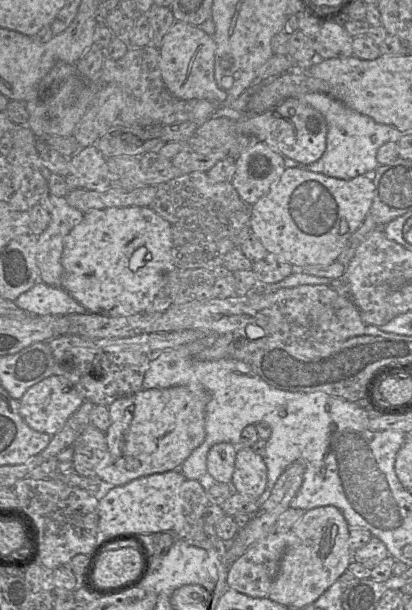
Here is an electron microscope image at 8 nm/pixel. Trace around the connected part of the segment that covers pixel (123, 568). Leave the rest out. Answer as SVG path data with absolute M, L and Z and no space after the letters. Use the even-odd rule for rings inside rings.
M124 541L100 554L92 578L103 589L118 589L138 580L144 570L145 558L140 547Z

